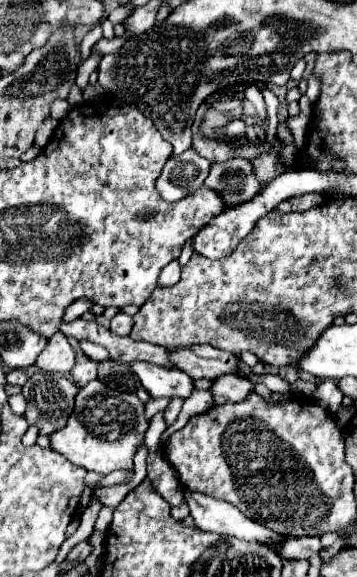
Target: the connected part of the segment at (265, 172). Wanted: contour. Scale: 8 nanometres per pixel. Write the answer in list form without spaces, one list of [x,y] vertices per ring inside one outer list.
[[[275,148],[271,154],[263,154],[251,162],[261,184],[269,184],[275,176],[279,176],[283,172],[283,166],[277,162],[277,154],[279,154],[279,148]]]

